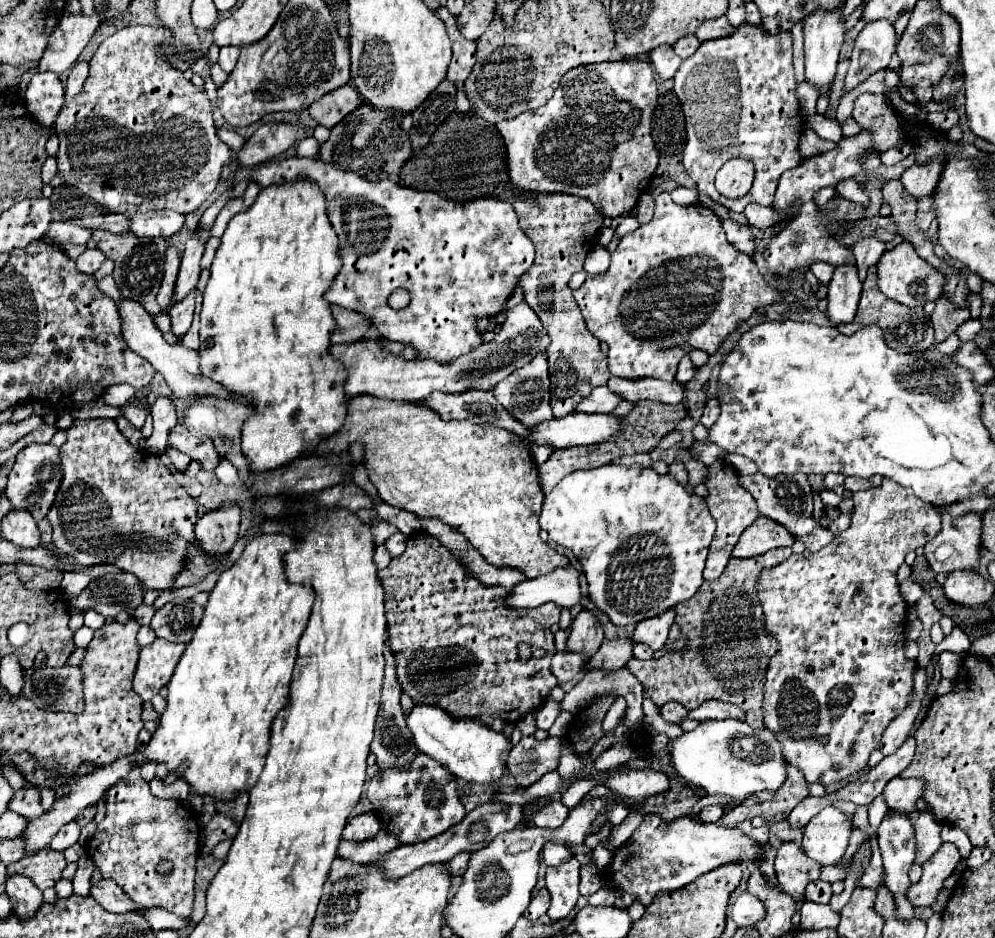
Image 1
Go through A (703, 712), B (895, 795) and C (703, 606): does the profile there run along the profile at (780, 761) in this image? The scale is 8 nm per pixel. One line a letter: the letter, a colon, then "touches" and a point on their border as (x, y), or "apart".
A: touches (723, 719)
B: apart
C: touches (752, 726)

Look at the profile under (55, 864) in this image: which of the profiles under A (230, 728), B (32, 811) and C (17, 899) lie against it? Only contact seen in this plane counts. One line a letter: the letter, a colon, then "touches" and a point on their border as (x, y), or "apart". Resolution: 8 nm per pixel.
A: touches (36, 852)
B: apart
C: touches (27, 878)

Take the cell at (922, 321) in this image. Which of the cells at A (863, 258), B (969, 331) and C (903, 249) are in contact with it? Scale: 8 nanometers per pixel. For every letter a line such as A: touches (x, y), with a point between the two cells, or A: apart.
A: touches (867, 272)
B: apart
C: touches (890, 297)

